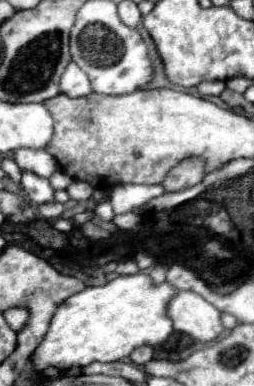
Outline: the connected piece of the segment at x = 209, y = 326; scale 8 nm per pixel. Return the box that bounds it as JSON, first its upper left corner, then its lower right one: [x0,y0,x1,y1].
[166,291,224,343]

